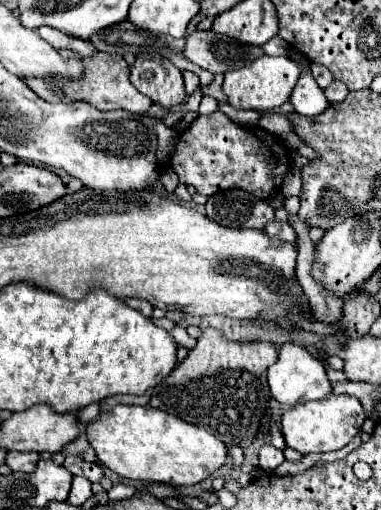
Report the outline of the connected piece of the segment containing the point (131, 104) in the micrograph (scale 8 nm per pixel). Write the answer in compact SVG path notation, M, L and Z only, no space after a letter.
M61 49L59 51L65 59L67 57L79 57L83 61L83 77L81 79L71 79L63 75L49 75L49 77L25 77L23 81L27 87L39 95L41 99L49 103L75 103L75 101L85 101L93 105L99 111L111 111L111 109L125 109L131 113L147 113L147 109L153 105L149 97L141 95L131 83L129 83L129 65L121 55L109 55L109 53L93 53L89 57L81 57L79 53L71 49Z

